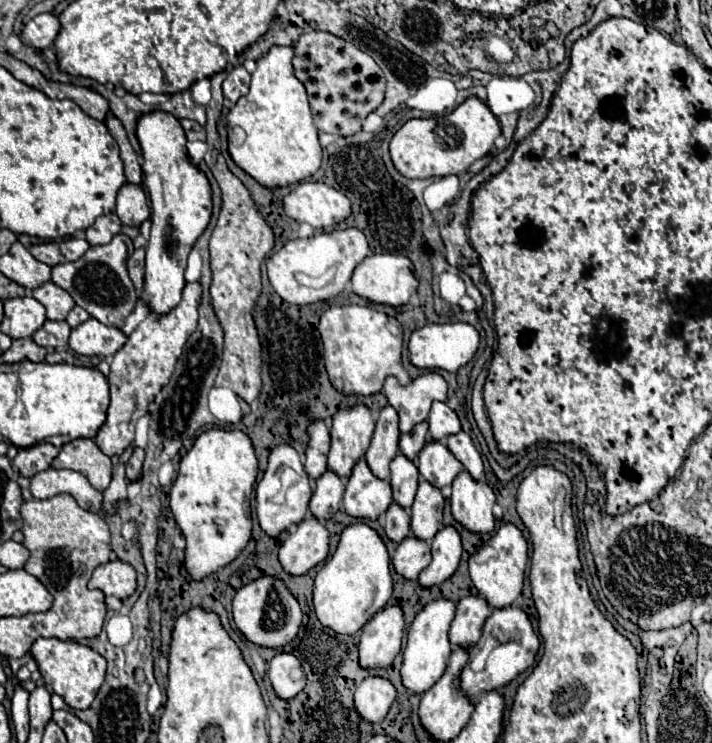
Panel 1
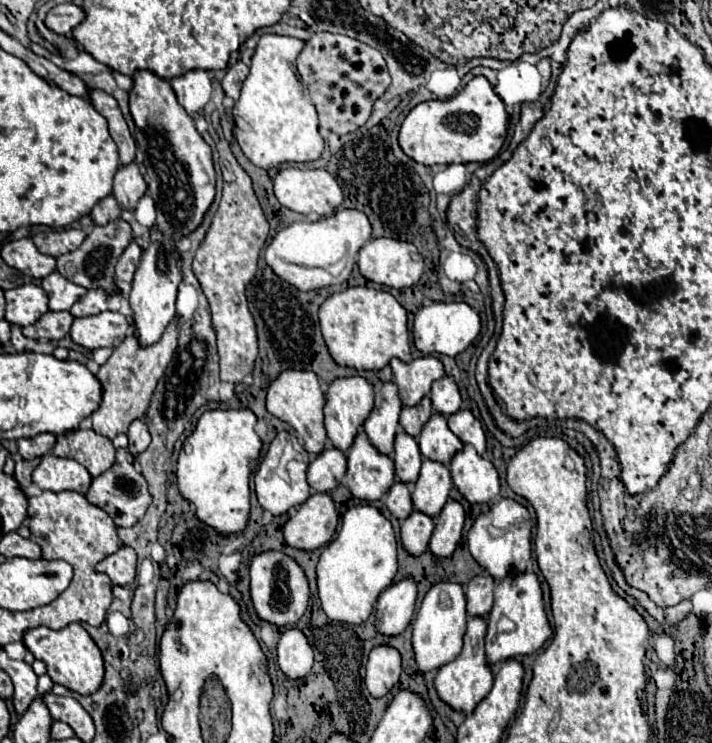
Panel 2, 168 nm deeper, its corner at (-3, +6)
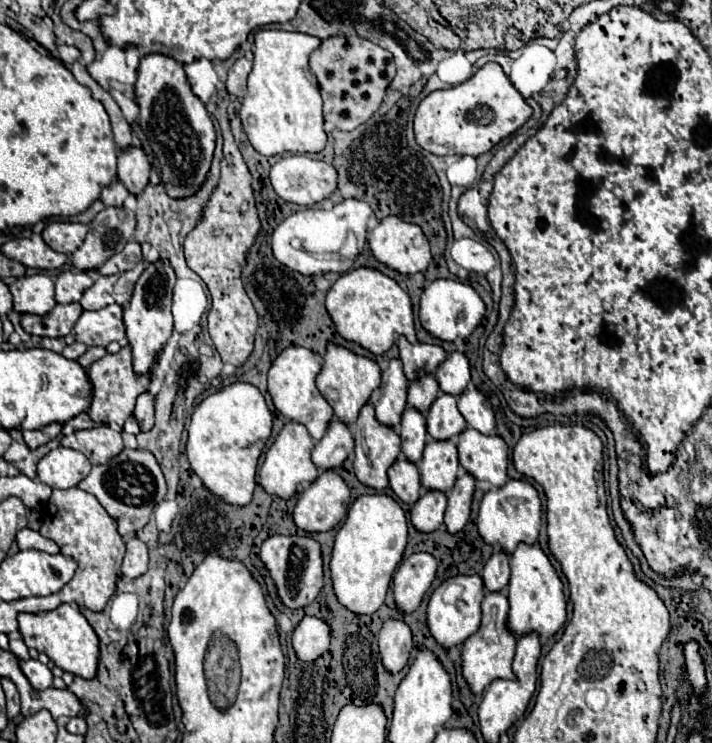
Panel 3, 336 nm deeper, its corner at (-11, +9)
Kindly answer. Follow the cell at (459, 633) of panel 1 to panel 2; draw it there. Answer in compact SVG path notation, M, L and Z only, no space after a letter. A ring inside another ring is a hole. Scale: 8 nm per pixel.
M475 576L467 588L465 588L465 598L467 598L467 614L469 616L481 616L485 618L493 606L493 586L495 580L491 576Z

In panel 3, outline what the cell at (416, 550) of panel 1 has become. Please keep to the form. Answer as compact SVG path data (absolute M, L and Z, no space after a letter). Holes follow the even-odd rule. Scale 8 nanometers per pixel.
M425 491L411 507L411 523L417 531L431 533L443 525L447 497L443 491Z

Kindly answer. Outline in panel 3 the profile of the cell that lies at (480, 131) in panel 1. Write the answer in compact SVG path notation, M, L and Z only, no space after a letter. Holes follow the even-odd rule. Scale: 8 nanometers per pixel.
M485 63L467 81L429 93L415 113L415 139L417 143L435 155L471 155L491 151L501 139L515 133L529 117L533 109L513 87L501 65Z

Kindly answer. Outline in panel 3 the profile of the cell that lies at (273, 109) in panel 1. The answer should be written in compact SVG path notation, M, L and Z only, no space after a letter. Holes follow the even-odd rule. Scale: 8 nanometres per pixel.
M261 29L255 33L253 69L239 117L251 145L261 155L317 153L325 147L327 135L323 131L321 95L309 74L309 56L319 43L317 37L295 31Z

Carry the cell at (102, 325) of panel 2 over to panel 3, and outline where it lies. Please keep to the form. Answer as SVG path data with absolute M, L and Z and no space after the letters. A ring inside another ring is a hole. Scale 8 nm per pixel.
M107 305L99 311L83 311L75 323L75 339L87 347L107 347L111 341L125 339L123 309L119 305Z

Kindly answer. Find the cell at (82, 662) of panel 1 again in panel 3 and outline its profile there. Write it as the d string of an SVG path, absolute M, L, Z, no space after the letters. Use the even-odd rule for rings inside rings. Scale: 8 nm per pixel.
M61 603L57 609L45 611L45 613L19 613L17 621L19 621L19 633L25 645L37 649L39 653L45 653L61 671L69 671L83 679L91 679L91 675L95 675L99 665L99 639L75 603Z

